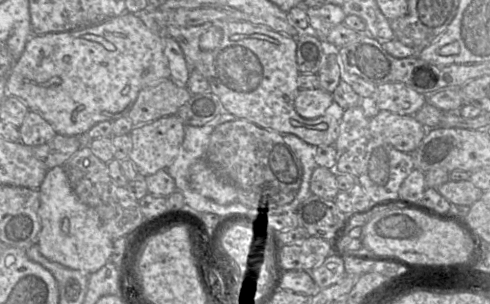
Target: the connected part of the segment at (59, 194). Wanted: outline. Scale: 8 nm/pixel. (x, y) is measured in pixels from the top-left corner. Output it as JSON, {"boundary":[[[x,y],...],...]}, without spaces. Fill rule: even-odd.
{"boundary":[[[62,166],[48,170],[38,191],[41,230],[36,245],[41,254],[52,262],[86,274],[103,267],[109,261],[114,240],[104,231],[97,213],[76,196]]]}

